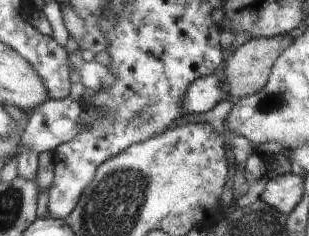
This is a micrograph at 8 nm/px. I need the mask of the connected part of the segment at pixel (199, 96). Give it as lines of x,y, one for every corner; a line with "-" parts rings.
220,75
205,76
194,82
185,92
184,109
189,114
203,114
212,110
228,96

